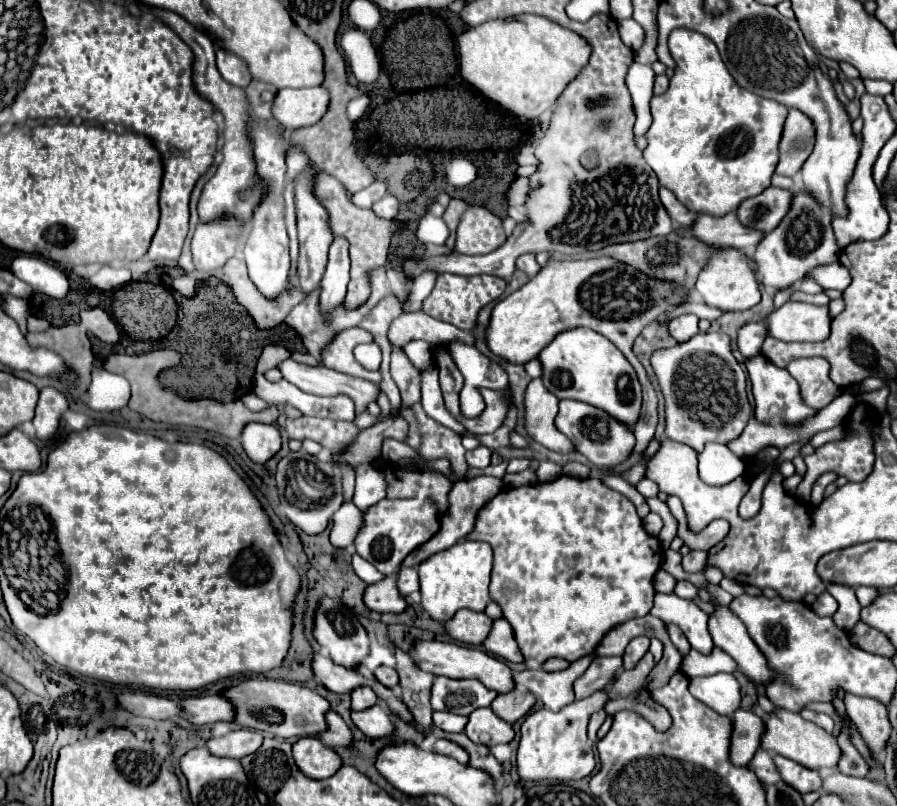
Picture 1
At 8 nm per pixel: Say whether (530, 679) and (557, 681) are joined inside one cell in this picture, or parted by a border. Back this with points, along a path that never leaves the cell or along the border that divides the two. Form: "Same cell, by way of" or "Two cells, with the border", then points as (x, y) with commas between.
Same cell, by way of (538, 690)

